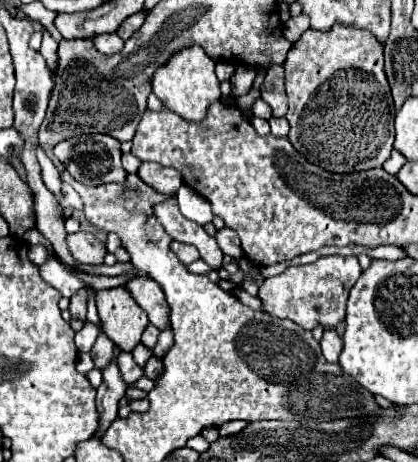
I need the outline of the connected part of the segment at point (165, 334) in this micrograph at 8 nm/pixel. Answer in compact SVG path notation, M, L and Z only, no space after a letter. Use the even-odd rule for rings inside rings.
M172 329L161 331L158 336L157 344L153 350L153 354L162 357L174 344L174 334Z

